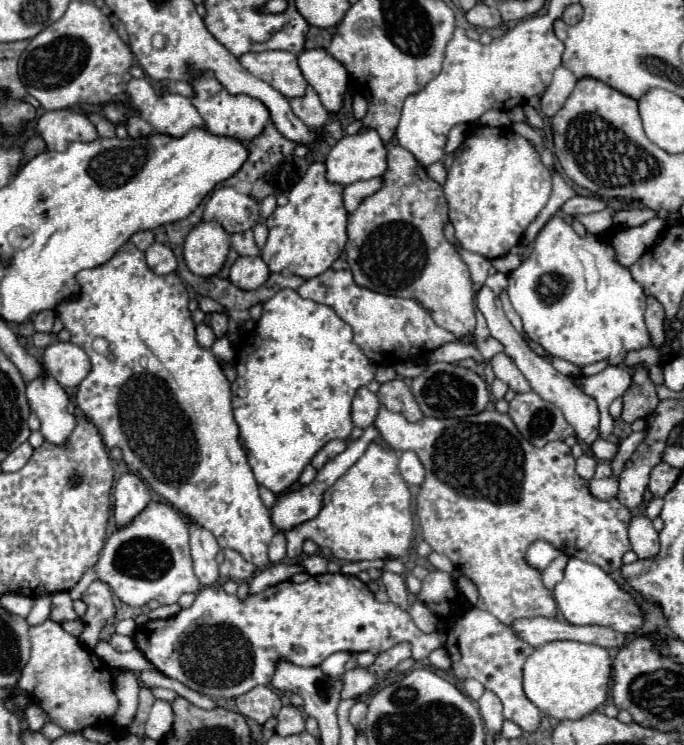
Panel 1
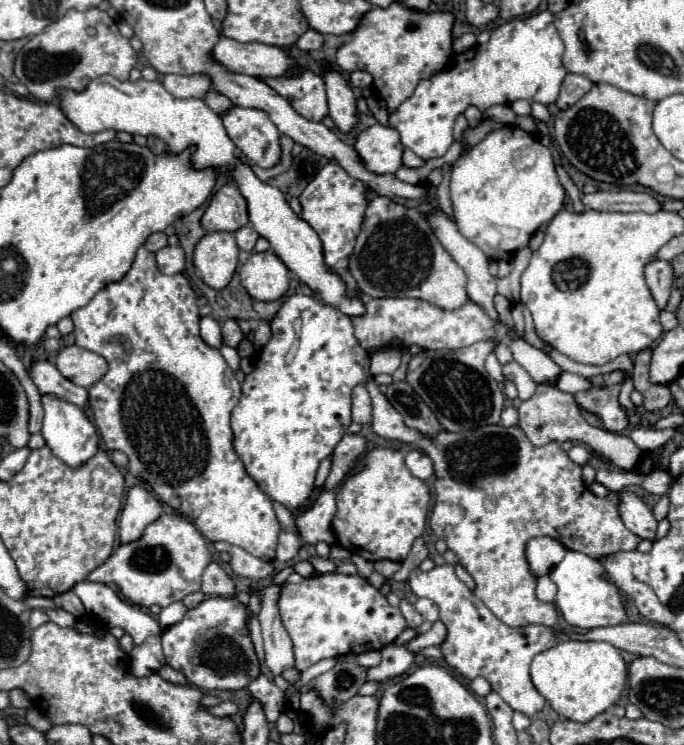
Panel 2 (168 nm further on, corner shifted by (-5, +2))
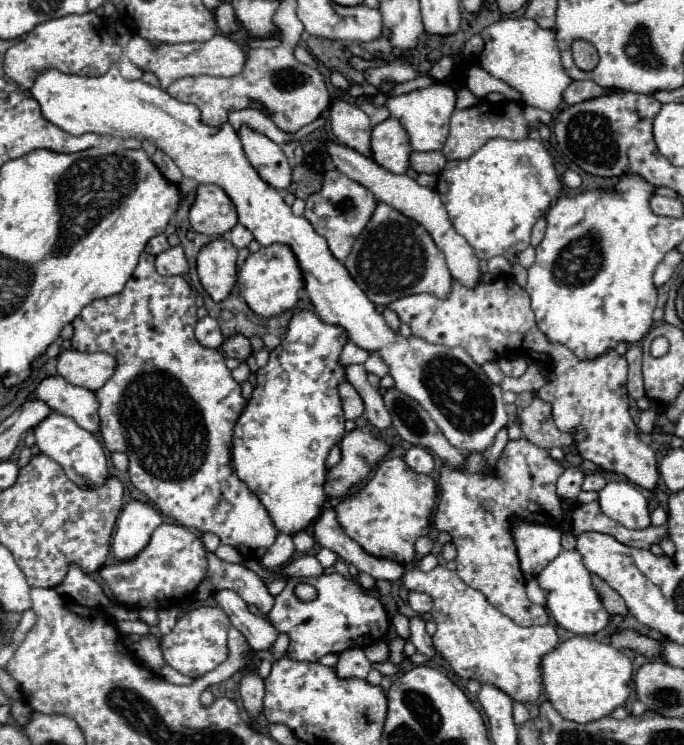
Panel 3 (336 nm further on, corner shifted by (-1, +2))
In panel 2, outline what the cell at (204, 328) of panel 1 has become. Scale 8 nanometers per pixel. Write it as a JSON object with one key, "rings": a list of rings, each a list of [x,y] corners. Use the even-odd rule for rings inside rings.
{"rings":[[[211,316],[201,318],[201,338],[203,338],[205,344],[209,344],[213,348],[219,348],[223,344],[223,340],[221,340],[221,326]]]}

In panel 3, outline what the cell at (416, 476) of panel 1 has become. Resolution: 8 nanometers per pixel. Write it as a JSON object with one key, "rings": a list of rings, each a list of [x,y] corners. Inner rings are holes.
{"rings":[[[421,446],[409,448],[407,454],[405,454],[405,462],[407,462],[407,466],[409,466],[411,470],[415,470],[417,474],[431,474],[431,470],[433,470],[433,466],[435,466],[433,456],[431,456],[425,448],[421,448]]]}

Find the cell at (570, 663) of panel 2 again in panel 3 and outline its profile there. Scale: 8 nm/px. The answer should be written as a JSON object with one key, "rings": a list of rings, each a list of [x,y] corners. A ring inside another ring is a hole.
{"rings":[[[573,636],[541,658],[541,680],[543,680],[547,700],[565,720],[571,720],[577,724],[599,720],[603,716],[609,716],[617,706],[623,706],[631,692],[631,674],[633,674],[631,660],[623,652],[619,652],[617,648],[605,642],[589,640],[585,636]]]}

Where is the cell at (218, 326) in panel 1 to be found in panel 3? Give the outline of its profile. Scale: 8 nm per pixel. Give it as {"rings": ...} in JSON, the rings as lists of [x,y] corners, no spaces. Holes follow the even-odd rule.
{"rings":[[[233,334],[233,336],[225,338],[221,350],[225,356],[233,356],[243,362],[251,354],[251,344],[249,344],[249,338],[245,338],[243,334]]]}

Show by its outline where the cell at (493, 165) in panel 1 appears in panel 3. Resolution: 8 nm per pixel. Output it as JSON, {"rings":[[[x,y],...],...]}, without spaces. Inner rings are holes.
{"rings":[[[493,138],[481,150],[477,150],[467,160],[447,162],[445,170],[439,174],[437,192],[441,194],[441,202],[445,204],[449,218],[455,230],[475,248],[475,254],[481,260],[489,260],[493,256],[515,258],[529,246],[529,234],[537,218],[541,218],[553,200],[559,198],[561,180],[553,166],[553,158],[547,148],[539,140],[505,140]]]}

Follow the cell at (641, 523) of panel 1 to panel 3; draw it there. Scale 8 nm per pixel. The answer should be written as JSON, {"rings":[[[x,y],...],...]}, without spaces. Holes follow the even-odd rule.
{"rings":[[[609,482],[599,492],[601,512],[625,528],[647,528],[651,524],[645,496],[627,482]]]}

